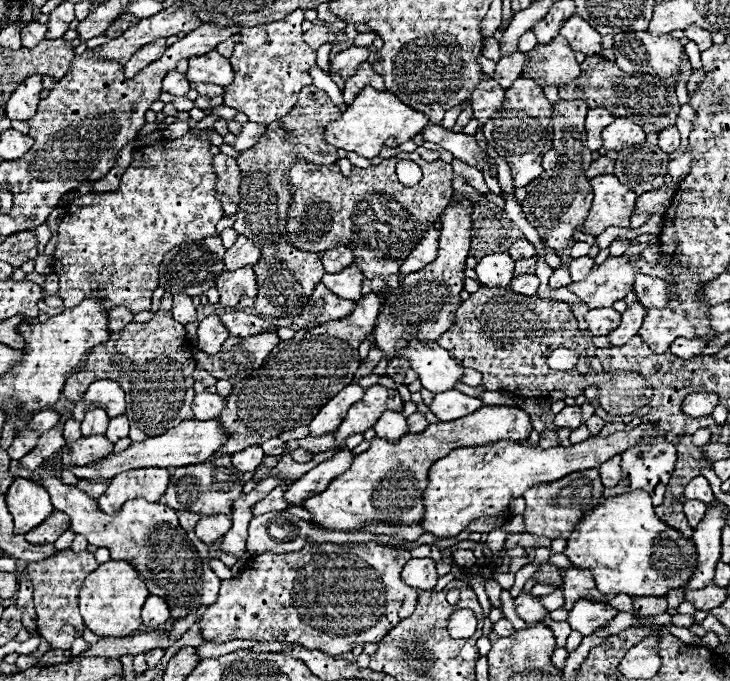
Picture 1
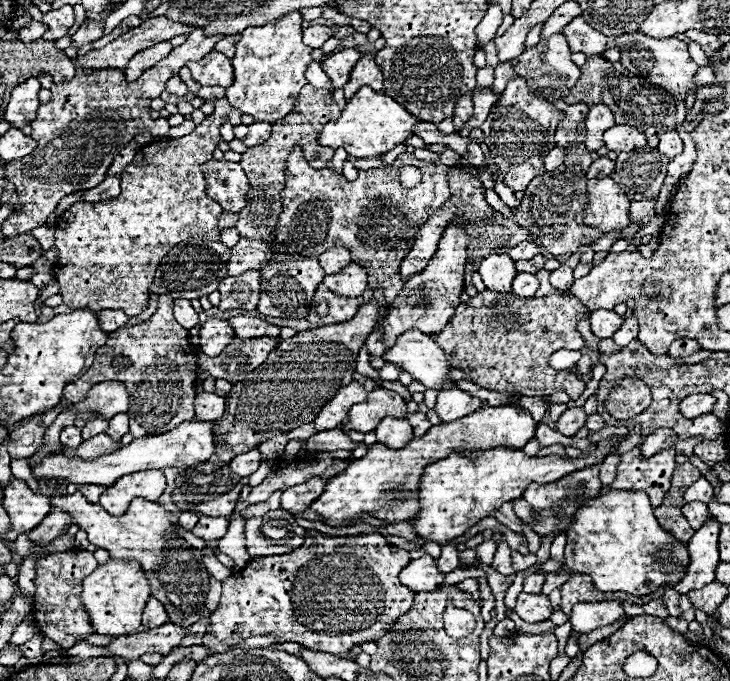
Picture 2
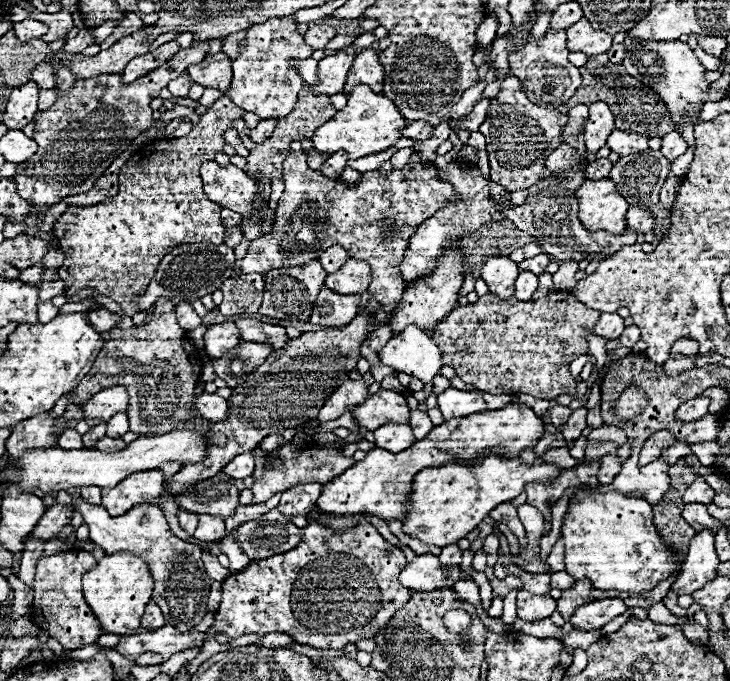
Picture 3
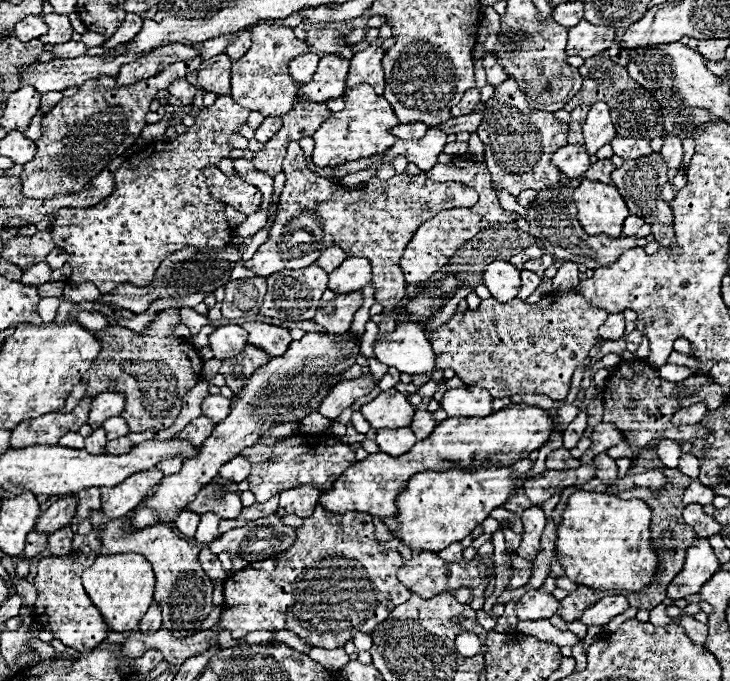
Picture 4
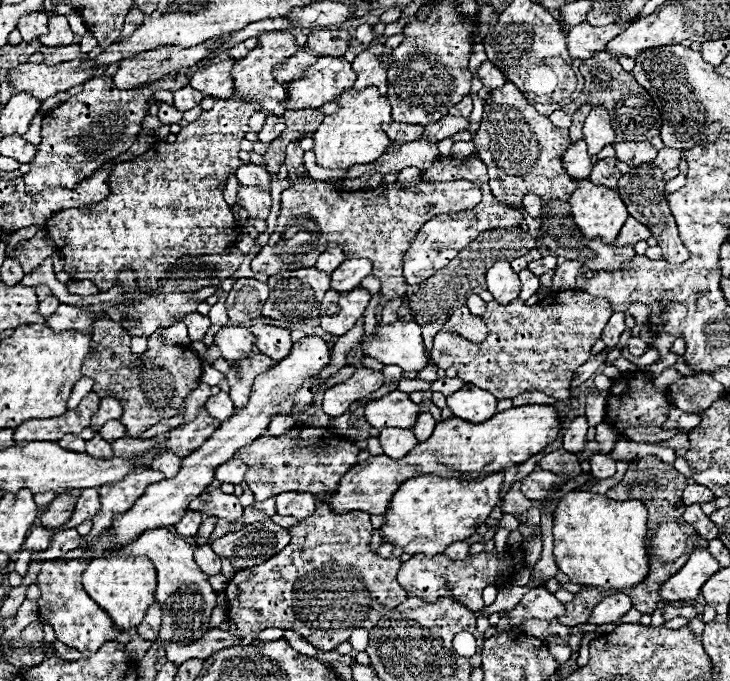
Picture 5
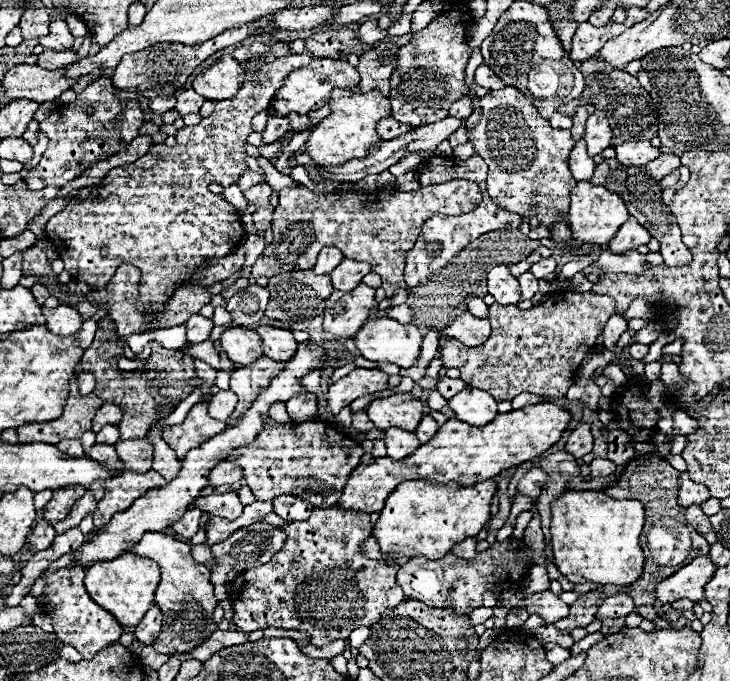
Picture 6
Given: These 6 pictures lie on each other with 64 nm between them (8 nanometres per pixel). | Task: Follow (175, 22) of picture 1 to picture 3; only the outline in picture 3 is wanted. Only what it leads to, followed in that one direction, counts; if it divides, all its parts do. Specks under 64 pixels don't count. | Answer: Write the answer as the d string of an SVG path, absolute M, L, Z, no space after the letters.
M144 26L142 30L138 30L136 34L130 34L122 40L118 40L112 48L108 50L101 50L96 55L87 56L83 54L76 54L75 57L70 60L62 61L63 64L67 65L75 78L88 79L92 76L98 76L100 74L122 74L124 66L140 56L140 54L148 54L148 50L154 50L156 46L162 46L164 42L170 42L176 38L176 34L162 34L158 36L150 46L144 46L142 40L144 36L150 32L148 26Z

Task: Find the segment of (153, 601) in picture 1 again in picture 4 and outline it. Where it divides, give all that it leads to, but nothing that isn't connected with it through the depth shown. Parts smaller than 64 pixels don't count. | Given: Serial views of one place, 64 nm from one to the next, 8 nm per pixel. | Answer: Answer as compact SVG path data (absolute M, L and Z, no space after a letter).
M152 602L152 606L148 608L148 612L144 614L138 630L144 634L154 634L156 630L160 630L162 626L162 616L160 616L160 606L156 602Z

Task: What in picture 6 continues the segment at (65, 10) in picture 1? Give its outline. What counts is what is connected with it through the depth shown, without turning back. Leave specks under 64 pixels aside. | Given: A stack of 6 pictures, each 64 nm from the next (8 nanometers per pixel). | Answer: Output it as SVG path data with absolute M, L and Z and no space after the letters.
M54 20L50 24L50 34L42 36L38 42L46 50L50 50L50 48L52 50L70 50L72 44L74 44L74 36L70 34L70 30L68 30L64 20Z

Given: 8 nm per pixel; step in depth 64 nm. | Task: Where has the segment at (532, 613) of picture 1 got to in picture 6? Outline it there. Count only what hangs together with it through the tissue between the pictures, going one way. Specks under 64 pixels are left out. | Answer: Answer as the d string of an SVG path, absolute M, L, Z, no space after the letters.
M550 590L532 594L532 596L526 596L524 598L524 604L526 604L526 608L520 614L512 614L512 612L508 614L506 628L522 626L522 620L526 620L532 612L540 614L546 620L546 624L554 624L560 618L566 618L568 616L568 604L564 604L560 600L560 596L554 594L554 592L550 592Z

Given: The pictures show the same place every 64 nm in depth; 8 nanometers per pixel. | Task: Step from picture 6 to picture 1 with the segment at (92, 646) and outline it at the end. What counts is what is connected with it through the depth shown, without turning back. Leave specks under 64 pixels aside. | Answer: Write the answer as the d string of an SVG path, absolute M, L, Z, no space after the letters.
M60 550L52 558L46 558L44 562L32 562L28 564L28 576L34 584L34 606L36 606L36 622L38 622L38 634L52 644L54 650L66 650L72 646L72 642L84 634L86 626L82 624L82 616L78 610L78 592L84 582L84 578L96 570L98 562L94 560L92 552L72 552L72 550Z

